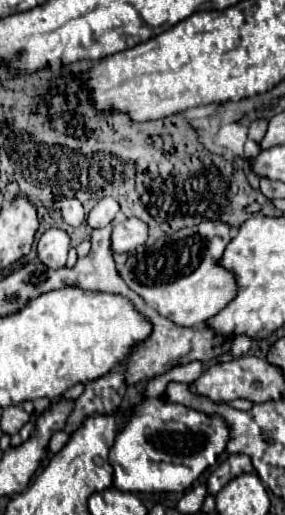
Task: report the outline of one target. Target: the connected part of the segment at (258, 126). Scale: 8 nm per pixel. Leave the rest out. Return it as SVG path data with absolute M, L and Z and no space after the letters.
M254 120L254 122L250 124L248 138L250 138L250 140L254 140L256 144L260 144L260 142L262 142L262 138L264 138L264 134L266 134L266 120Z

